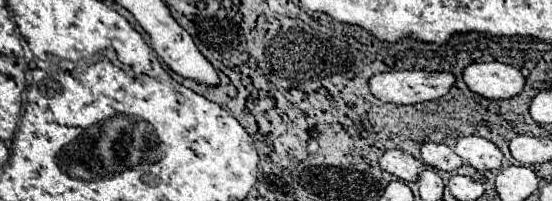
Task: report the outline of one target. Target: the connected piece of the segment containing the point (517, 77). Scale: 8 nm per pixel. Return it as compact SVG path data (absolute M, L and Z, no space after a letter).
M498 61L472 63L464 69L462 79L470 91L488 99L514 97L526 85L526 77L518 67L508 63L498 63Z

